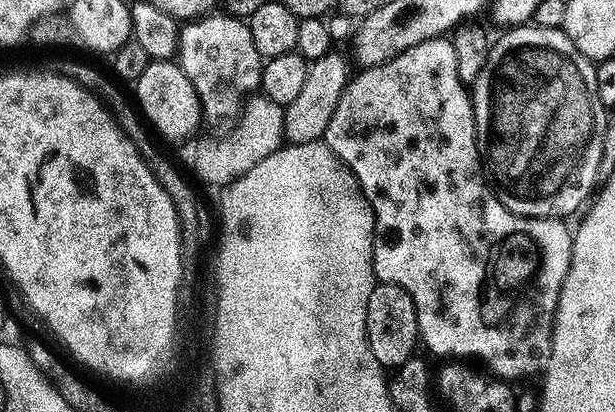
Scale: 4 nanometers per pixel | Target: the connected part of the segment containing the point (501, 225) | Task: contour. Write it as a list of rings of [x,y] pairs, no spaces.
[[[440,37],[438,39],[430,39],[429,41],[421,41],[421,45],[413,45],[409,49],[405,49],[397,57],[393,57],[388,63],[382,63],[376,67],[368,67],[358,72],[360,75],[348,82],[345,90],[339,94],[339,100],[337,101],[337,109],[333,109],[333,117],[329,121],[329,125],[325,129],[323,139],[325,140],[328,149],[334,153],[334,155],[345,164],[350,171],[355,174],[355,179],[359,182],[359,188],[363,190],[363,195],[369,201],[369,205],[373,209],[375,214],[375,250],[373,252],[373,269],[375,270],[376,280],[380,283],[392,283],[397,285],[401,289],[405,289],[405,293],[409,293],[409,297],[413,297],[413,305],[417,309],[417,325],[419,326],[419,337],[420,340],[427,341],[427,338],[439,339],[442,335],[447,335],[450,331],[455,331],[459,327],[459,322],[463,319],[463,310],[466,309],[467,303],[471,303],[471,355],[472,360],[484,359],[488,363],[486,366],[490,368],[492,372],[498,378],[504,381],[516,381],[515,379],[523,379],[526,375],[538,376],[540,372],[546,368],[549,357],[551,356],[551,327],[555,323],[555,310],[557,309],[557,301],[559,300],[559,290],[561,285],[565,281],[567,271],[571,267],[571,241],[573,238],[572,232],[569,230],[568,224],[562,223],[559,219],[551,219],[548,223],[542,223],[539,219],[530,219],[527,215],[518,215],[515,211],[510,211],[493,192],[487,188],[487,183],[483,180],[483,171],[485,175],[485,167],[481,162],[481,143],[479,147],[479,135],[475,132],[475,111],[476,108],[473,106],[471,96],[468,88],[463,83],[461,77],[458,76],[457,67],[457,53],[454,52],[454,45],[452,40],[447,37]]]

